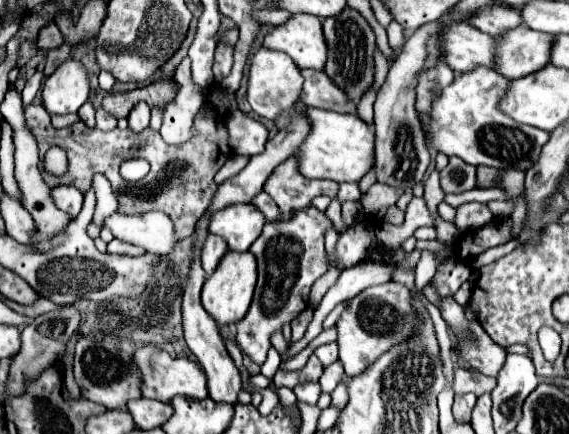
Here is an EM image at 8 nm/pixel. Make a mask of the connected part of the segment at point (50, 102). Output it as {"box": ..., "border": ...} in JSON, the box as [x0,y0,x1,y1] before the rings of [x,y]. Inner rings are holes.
{"box":[43,58,89,114],"border":[[[69,58],[45,80],[43,106],[53,114],[77,112],[89,98],[89,76],[83,62]]]}

